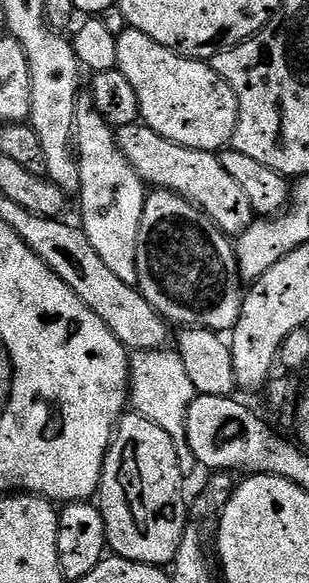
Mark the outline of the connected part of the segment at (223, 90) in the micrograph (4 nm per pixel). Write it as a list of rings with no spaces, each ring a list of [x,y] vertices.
[[[127,28],[118,35],[116,56],[116,69],[128,76],[128,81],[136,92],[136,100],[140,100],[141,121],[145,125],[153,128],[160,136],[188,148],[218,152],[231,145],[238,119],[236,96],[209,64],[196,58],[187,58],[177,50],[169,50],[164,44],[133,28]]]

